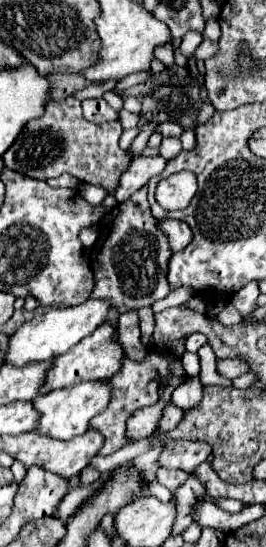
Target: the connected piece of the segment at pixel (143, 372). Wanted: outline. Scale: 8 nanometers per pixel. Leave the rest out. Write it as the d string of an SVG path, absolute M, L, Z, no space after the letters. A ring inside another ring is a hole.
M149 348L149 356L143 360L143 362L133 362L133 360L125 360L123 362L123 368L121 372L117 372L109 382L113 386L113 400L111 404L107 406L107 410L103 410L99 416L95 416L95 420L91 420L91 428L99 430L103 436L105 436L105 444L103 444L103 450L101 454L111 454L115 450L119 450L121 446L125 446L125 422L127 418L139 410L139 408L145 408L145 406L151 406L157 402L157 388L159 388L159 380L165 378L167 374L183 374L183 366L181 362L165 352L165 350L159 350L155 348Z

